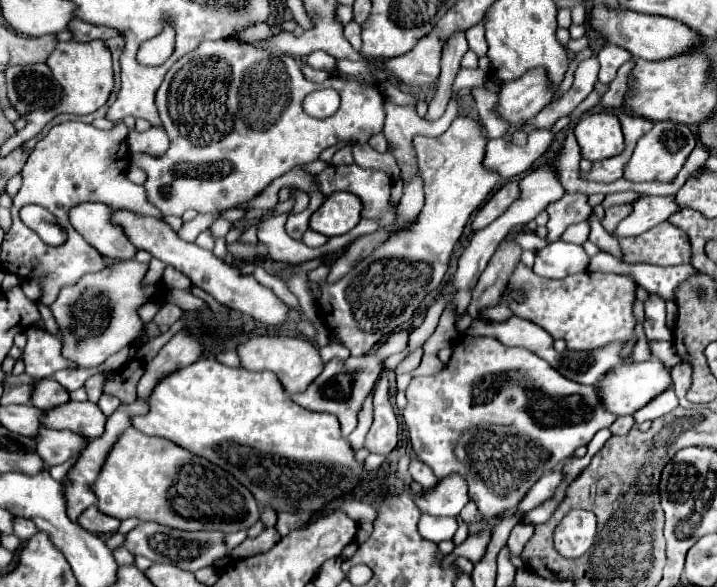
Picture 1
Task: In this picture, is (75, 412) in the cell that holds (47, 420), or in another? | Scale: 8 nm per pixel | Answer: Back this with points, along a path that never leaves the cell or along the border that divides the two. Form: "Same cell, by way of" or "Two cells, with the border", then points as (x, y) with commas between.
Same cell, by way of (64, 422)

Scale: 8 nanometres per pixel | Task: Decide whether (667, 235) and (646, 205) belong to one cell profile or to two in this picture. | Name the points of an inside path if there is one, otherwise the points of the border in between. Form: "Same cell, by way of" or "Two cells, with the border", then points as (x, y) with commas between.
Two cells, with the border (617, 238), (635, 237), (646, 233), (650, 229), (657, 228), (664, 221), (668, 221)

